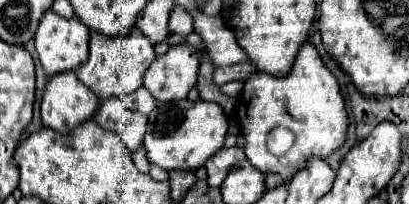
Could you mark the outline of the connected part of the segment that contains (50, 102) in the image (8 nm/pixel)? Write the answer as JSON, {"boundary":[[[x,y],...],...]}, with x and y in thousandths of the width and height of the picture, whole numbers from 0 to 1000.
{"boundary":[[[176,348],[132,368],[132,387],[122,387],[112,417],[98,525],[108,623],[166,662],[196,603],[225,583],[240,515],[240,466],[191,407],[191,377]]]}

